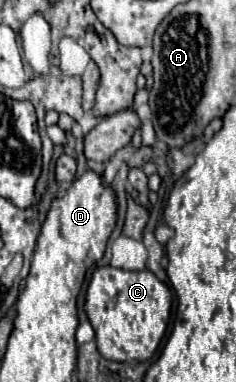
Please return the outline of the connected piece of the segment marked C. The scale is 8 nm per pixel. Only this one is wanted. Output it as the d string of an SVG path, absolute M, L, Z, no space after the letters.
M111 265L93 271L87 301L87 317L95 329L97 351L111 361L147 361L167 329L171 313L171 291L151 271L125 271Z

